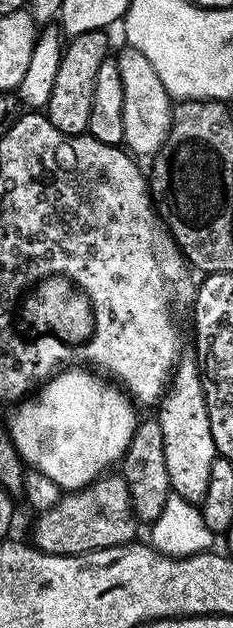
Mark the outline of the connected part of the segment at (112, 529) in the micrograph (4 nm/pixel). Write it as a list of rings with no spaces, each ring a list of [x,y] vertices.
[[[107,472],[101,478],[95,478],[87,486],[83,486],[81,490],[67,493],[61,500],[53,503],[52,508],[45,509],[39,514],[41,515],[32,528],[30,542],[31,545],[45,553],[86,554],[90,550],[103,550],[104,548],[133,542],[136,538],[136,534],[134,534],[136,519],[128,492],[128,484],[122,479],[121,473],[118,472]]]

